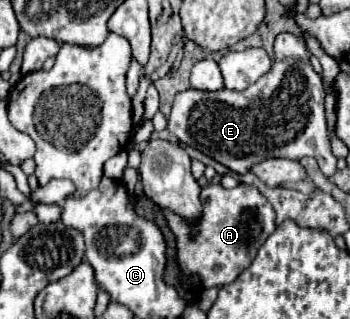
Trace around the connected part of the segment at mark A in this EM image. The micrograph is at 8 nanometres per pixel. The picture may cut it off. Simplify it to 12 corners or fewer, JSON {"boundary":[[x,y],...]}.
{"boundary":[[207,185],[189,223],[169,209],[181,273],[223,287],[275,231],[257,187]]}

